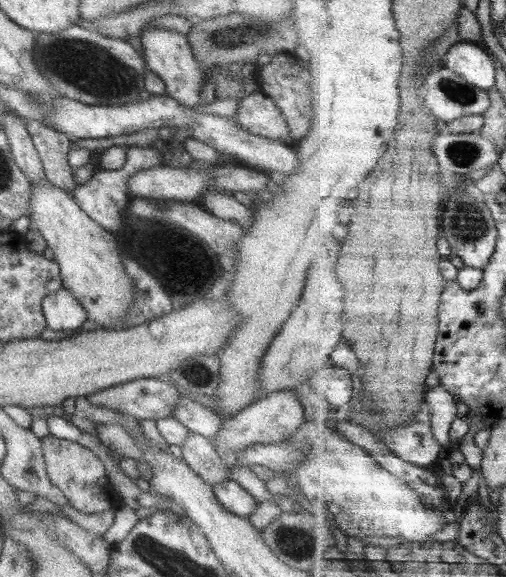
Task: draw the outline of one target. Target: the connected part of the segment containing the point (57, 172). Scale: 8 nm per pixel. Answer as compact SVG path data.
M28 120L25 124L45 179L55 188L73 193L78 185L73 181L72 167L67 164L71 139L41 121Z

